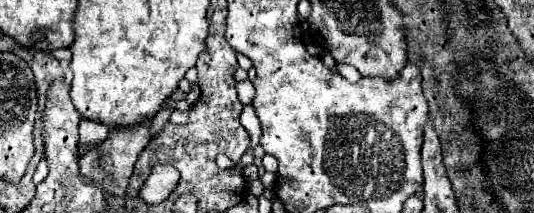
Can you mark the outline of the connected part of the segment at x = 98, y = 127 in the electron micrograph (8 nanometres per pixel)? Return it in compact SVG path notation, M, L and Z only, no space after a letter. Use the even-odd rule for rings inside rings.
M82 120L80 124L80 144L90 144L90 148L94 148L96 144L100 146L106 138L108 138L108 126L100 124L100 122L92 122L92 120Z

